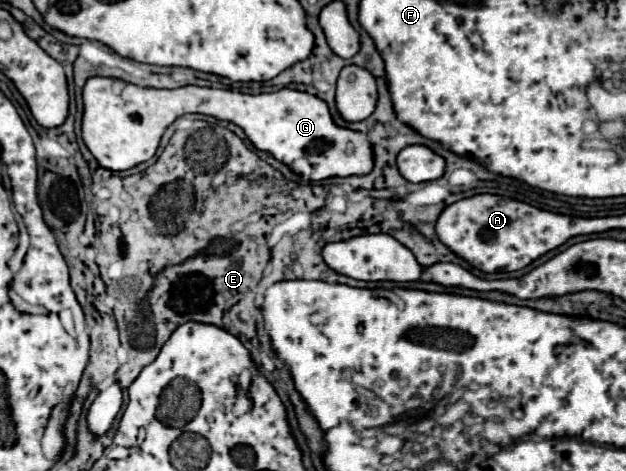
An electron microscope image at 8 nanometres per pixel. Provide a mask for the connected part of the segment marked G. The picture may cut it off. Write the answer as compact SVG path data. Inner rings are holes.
M91 77L83 89L83 103L83 141L99 165L111 171L125 171L149 161L155 155L165 129L185 113L213 115L239 125L257 149L271 153L275 159L289 165L295 173L309 181L365 175L373 169L373 149L369 149L369 137L365 137L365 133L335 125L323 99L297 89L245 95L233 89L195 85L153 89L111 77ZM349 143L353 143L351 155L347 153Z

